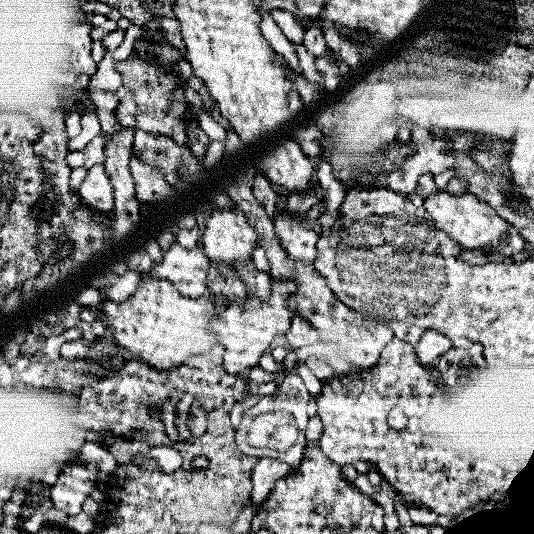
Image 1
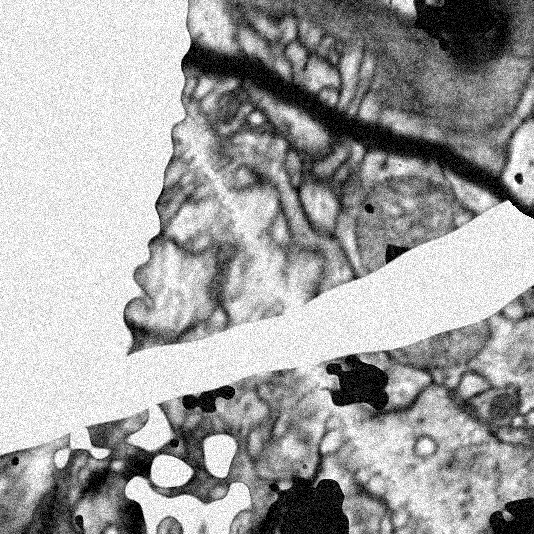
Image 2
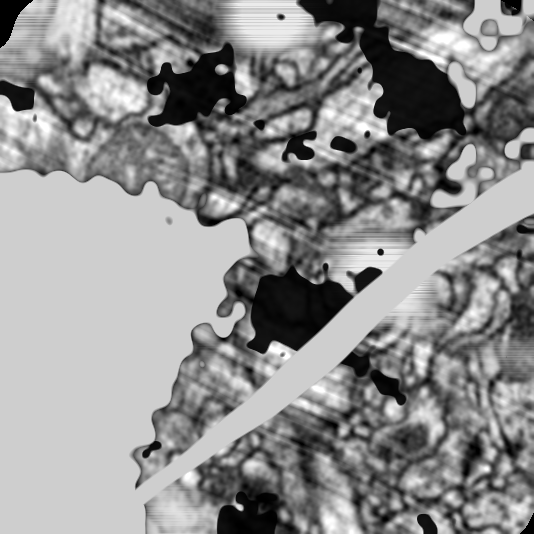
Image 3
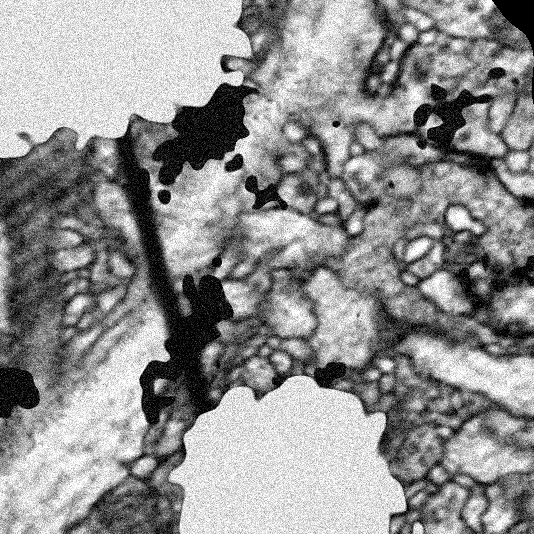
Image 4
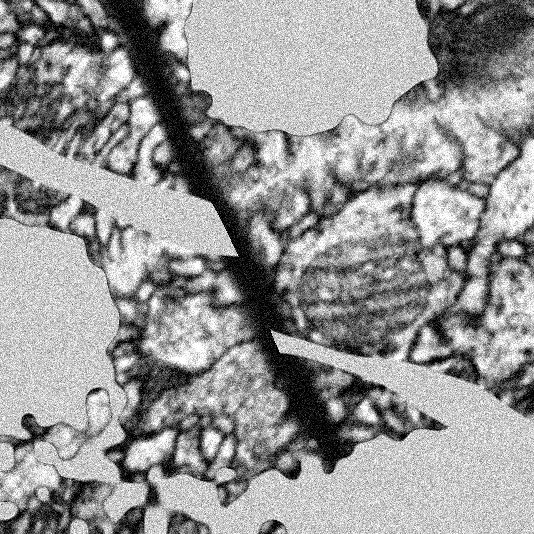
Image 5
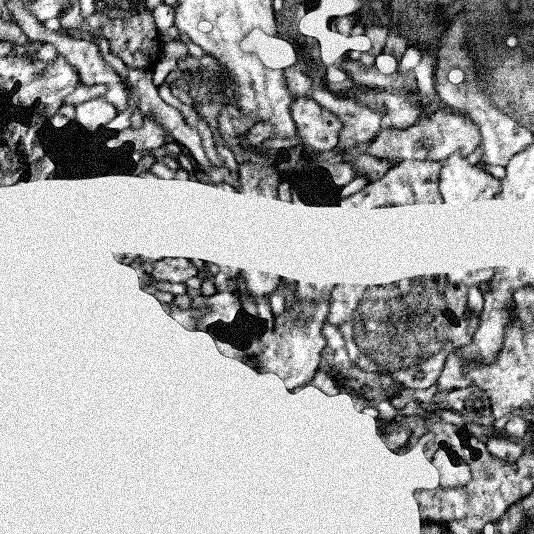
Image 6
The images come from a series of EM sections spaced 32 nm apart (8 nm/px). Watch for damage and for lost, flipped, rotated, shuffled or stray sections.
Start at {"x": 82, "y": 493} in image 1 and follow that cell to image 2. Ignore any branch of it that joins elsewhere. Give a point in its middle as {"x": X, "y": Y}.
{"x": 100, "y": 505}

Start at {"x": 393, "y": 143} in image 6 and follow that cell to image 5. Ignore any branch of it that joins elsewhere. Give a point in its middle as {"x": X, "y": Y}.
{"x": 417, "y": 153}

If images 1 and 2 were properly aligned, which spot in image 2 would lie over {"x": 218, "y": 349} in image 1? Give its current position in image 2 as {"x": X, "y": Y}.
{"x": 219, "y": 318}

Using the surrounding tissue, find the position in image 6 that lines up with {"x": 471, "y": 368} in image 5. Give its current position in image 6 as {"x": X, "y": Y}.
{"x": 486, "y": 397}

